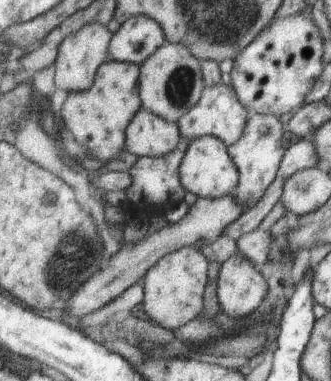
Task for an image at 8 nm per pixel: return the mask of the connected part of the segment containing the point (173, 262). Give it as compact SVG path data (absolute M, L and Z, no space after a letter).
M193 245L165 256L147 274L144 309L150 318L171 331L183 328L199 318L207 308L207 287L210 283L210 262Z

